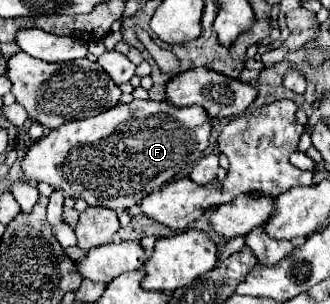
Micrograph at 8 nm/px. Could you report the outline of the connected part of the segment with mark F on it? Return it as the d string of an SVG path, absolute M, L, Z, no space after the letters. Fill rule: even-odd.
M132 100L130 104L116 104L114 108L94 118L70 120L64 122L60 128L50 130L50 134L30 144L22 160L22 172L30 184L46 182L54 190L64 192L64 196L84 200L88 206L104 206L122 212L134 204L140 204L144 196L148 196L168 180L186 174L204 156L210 130L210 118L200 106L176 108L168 102Z

